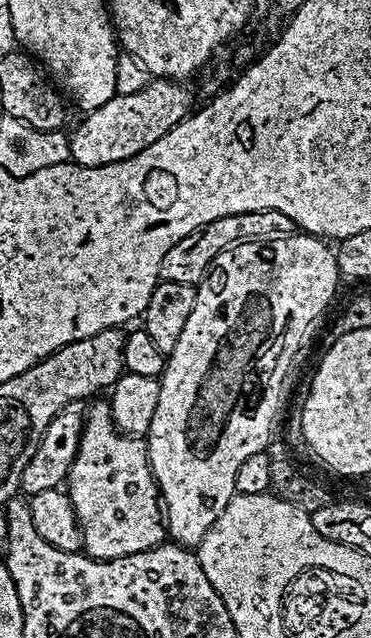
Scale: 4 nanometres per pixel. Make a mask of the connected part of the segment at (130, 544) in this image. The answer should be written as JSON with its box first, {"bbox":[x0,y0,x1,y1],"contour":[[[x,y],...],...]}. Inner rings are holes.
{"bbox":[65,399,165,560],"contour":[[[96,399],[92,408],[88,407],[85,412],[83,422],[83,433],[81,434],[81,442],[79,449],[75,455],[75,461],[71,464],[71,469],[67,472],[65,481],[65,493],[71,500],[72,508],[75,511],[76,522],[79,524],[79,532],[82,536],[82,551],[90,556],[93,560],[112,560],[113,558],[121,558],[129,554],[137,554],[144,552],[150,548],[158,548],[165,540],[165,516],[161,511],[161,497],[159,487],[155,485],[155,476],[151,473],[151,464],[147,460],[147,446],[140,437],[128,436],[116,428],[113,418],[111,417],[111,405],[106,399]]]}

